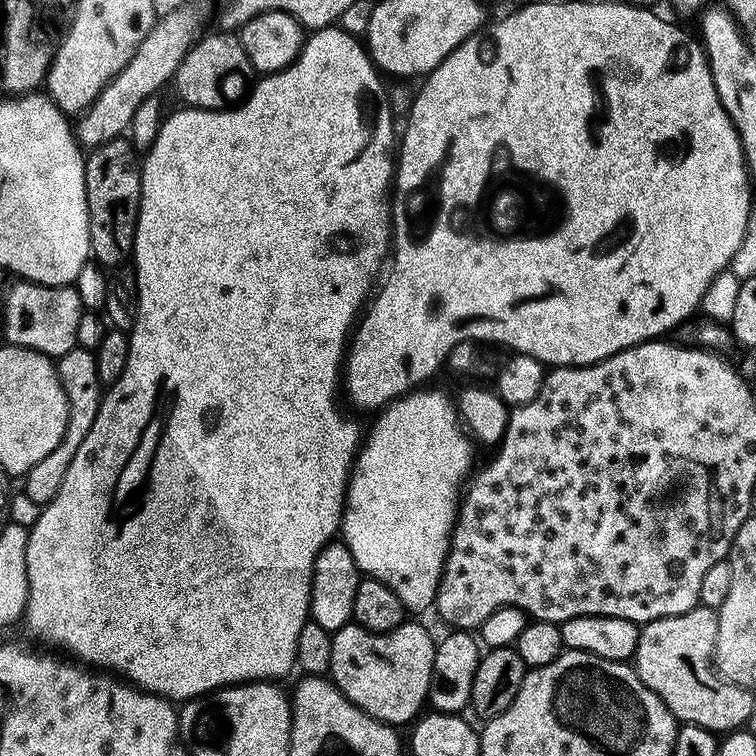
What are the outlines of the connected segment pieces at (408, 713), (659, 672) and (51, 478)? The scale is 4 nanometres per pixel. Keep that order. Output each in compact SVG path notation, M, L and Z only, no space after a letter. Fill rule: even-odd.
M355 622L332 633L328 667L332 683L354 706L383 724L401 726L415 721L428 698L437 641L434 636L432 640L426 629L420 628L416 632L416 648L408 648L412 644L411 636L408 626L393 632L371 632Z
M697 606L681 616L651 620L643 625L638 638L634 667L644 683L658 694L677 721L702 726L717 734L743 729L751 716L753 693L721 678L715 667L717 613Z
M79 346L71 348L66 354L62 354L55 361L56 373L62 382L62 390L66 394L68 403L68 421L66 430L62 434L62 442L42 458L42 462L28 472L24 473L26 478L26 490L23 499L29 500L35 506L48 504L62 490L62 481L66 479L66 470L70 470L70 462L74 462L74 454L78 454L78 449L82 446L86 434L90 434L90 426L94 426L94 418L98 418L100 402L104 399L105 389L98 378L96 354L93 349L81 348Z

